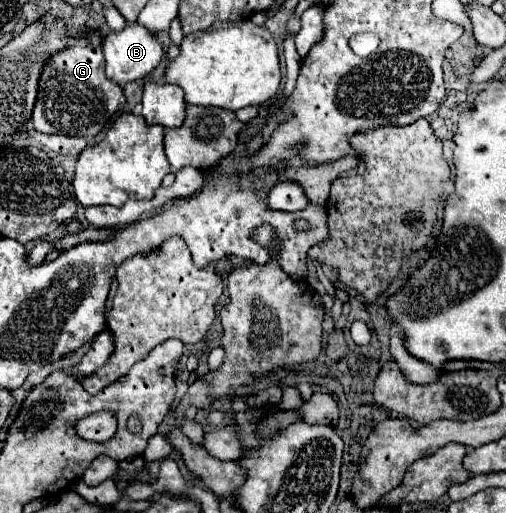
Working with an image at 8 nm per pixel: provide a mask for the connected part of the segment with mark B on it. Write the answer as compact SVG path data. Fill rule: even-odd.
M137 22L127 24L121 32L109 32L103 40L103 54L107 60L107 78L121 86L145 78L151 70L155 70L161 64L161 60L167 58L163 44L145 26Z

